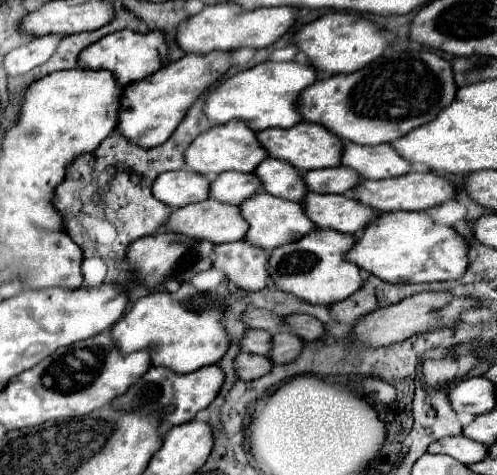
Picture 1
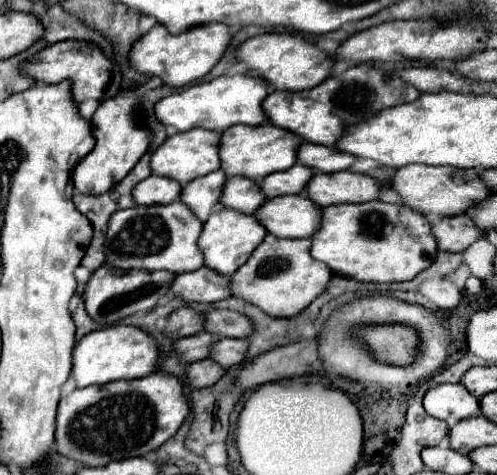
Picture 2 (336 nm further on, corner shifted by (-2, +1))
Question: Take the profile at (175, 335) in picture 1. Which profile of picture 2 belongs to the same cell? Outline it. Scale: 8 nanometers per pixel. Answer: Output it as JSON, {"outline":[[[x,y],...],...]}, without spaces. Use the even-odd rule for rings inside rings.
{"outline":[[[109,325],[85,335],[73,351],[73,379],[77,387],[105,385],[117,379],[137,379],[159,367],[159,343],[151,333],[131,325]]]}

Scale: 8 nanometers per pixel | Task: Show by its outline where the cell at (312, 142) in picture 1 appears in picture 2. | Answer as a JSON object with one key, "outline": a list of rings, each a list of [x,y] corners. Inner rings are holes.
{"outline":[[[269,123],[257,127],[233,125],[221,135],[221,169],[227,177],[245,175],[251,179],[263,179],[269,173],[285,171],[295,165],[295,149],[299,149],[299,141],[303,141],[299,135],[287,133],[287,129],[275,129],[275,125]]]}

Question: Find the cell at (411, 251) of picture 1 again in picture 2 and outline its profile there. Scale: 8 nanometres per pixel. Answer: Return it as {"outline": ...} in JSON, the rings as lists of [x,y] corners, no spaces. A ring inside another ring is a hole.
{"outline":[[[369,201],[357,205],[329,205],[323,207],[321,213],[321,227],[311,237],[311,255],[337,275],[357,281],[373,279],[375,283],[409,281],[435,259],[437,241],[431,233],[431,223],[425,215],[415,213],[407,205]]]}

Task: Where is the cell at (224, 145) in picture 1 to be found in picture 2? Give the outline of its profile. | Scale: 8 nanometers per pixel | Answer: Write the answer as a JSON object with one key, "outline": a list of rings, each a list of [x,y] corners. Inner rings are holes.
{"outline":[[[191,129],[185,133],[175,133],[173,137],[167,137],[167,141],[159,145],[159,149],[151,155],[151,169],[155,175],[171,177],[179,181],[181,185],[189,183],[195,177],[217,171],[219,169],[219,135],[207,129]]]}

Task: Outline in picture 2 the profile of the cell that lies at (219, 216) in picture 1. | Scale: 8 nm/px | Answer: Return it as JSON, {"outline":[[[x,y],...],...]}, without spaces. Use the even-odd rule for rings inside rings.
{"outline":[[[181,201],[169,205],[151,205],[151,207],[137,205],[131,209],[117,211],[109,219],[109,229],[107,229],[107,241],[105,241],[107,263],[117,269],[147,269],[147,271],[169,269],[173,273],[195,271],[203,267],[203,253],[199,253],[199,245],[195,245],[195,241],[199,239],[199,229],[203,229],[203,223]]]}

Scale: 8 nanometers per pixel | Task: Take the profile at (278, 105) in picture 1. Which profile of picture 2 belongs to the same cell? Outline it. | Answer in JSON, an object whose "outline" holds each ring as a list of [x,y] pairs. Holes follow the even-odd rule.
{"outline":[[[233,75],[233,77],[217,77],[213,81],[191,85],[189,89],[169,95],[155,105],[157,119],[173,127],[175,131],[189,131],[191,127],[203,127],[221,133],[227,125],[243,123],[243,125],[261,125],[267,121],[263,113],[263,97],[267,97],[267,81],[255,75]]]}

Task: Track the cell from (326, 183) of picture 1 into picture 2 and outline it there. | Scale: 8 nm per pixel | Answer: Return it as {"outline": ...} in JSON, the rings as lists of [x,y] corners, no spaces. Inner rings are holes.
{"outline":[[[295,163],[287,171],[277,171],[267,175],[261,183],[261,189],[269,199],[279,195],[289,195],[289,193],[301,193],[311,181],[311,177],[313,177],[313,169]]]}

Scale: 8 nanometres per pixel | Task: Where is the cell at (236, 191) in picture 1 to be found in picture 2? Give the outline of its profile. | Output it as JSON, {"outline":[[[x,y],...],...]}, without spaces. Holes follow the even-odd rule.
{"outline":[[[221,169],[197,177],[185,185],[185,189],[181,191],[181,201],[191,207],[191,211],[199,217],[199,221],[207,221],[207,217],[219,203],[225,181],[227,177],[223,177]]]}

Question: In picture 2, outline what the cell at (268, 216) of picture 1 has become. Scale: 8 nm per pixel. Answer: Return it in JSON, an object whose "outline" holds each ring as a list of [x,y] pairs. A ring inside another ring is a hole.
{"outline":[[[219,207],[215,213],[211,213],[207,223],[203,225],[199,247],[205,255],[207,267],[223,275],[231,275],[235,273],[235,269],[239,269],[239,265],[243,265],[243,261],[247,261],[247,257],[255,251],[255,245],[259,245],[259,241],[263,241],[265,235],[267,235],[267,229],[257,221],[257,217],[245,215],[227,207]]]}

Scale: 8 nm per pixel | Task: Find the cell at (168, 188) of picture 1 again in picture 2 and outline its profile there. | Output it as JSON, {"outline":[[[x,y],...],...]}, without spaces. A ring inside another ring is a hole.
{"outline":[[[151,175],[133,189],[133,199],[137,201],[137,205],[167,205],[171,201],[177,201],[179,193],[179,183],[171,181],[169,177]]]}

